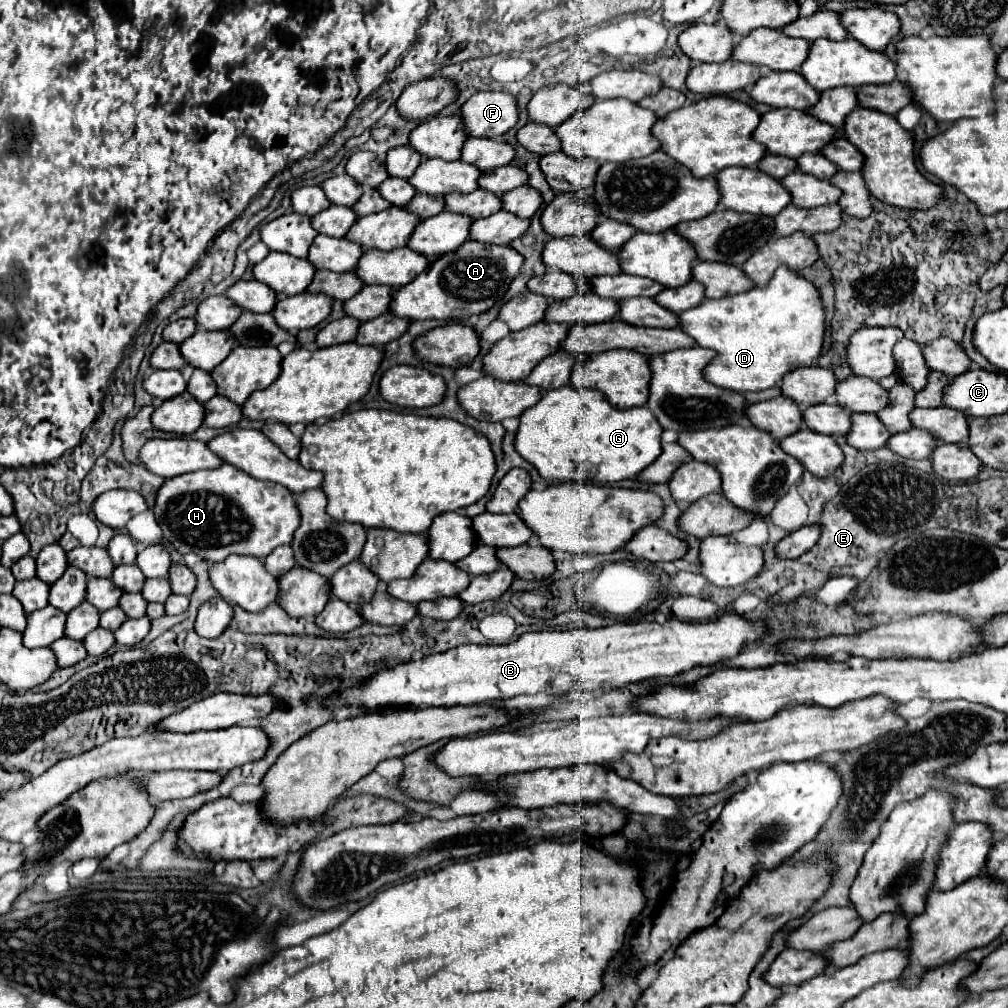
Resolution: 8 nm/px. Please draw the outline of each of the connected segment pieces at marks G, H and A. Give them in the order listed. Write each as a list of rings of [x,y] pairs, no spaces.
[[[563,386],[557,390],[549,390],[541,396],[541,400],[527,408],[519,416],[519,428],[515,434],[515,450],[533,464],[539,476],[547,482],[591,482],[591,484],[611,484],[619,480],[633,480],[637,474],[647,468],[661,454],[661,432],[663,428],[655,420],[653,412],[643,408],[613,408],[605,396],[597,390],[581,392],[575,386]]]
[[[229,464],[165,480],[157,490],[153,514],[163,530],[163,538],[179,554],[185,556],[189,552],[195,552],[207,562],[223,562],[231,554],[255,556],[263,560],[277,546],[291,542],[293,532],[299,528],[299,510],[295,510],[295,498],[289,490],[285,490],[285,486],[279,486],[275,482],[259,482]]]
[[[467,240],[455,252],[439,256],[413,282],[391,294],[389,312],[407,320],[455,320],[489,310],[519,274],[523,256],[509,246],[485,246]]]

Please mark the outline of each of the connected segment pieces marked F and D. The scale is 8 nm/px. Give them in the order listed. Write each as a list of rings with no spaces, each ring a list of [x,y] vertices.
[[[477,92],[459,112],[471,138],[499,138],[517,124],[517,102],[507,92]]]
[[[781,266],[765,288],[753,288],[749,292],[725,296],[721,300],[703,300],[699,306],[679,314],[677,328],[689,334],[697,342],[697,346],[711,348],[717,352],[713,362],[705,366],[703,378],[719,388],[743,394],[743,392],[759,392],[773,388],[777,382],[781,382],[781,378],[787,372],[801,366],[811,366],[823,346],[823,334],[825,334],[823,322],[825,322],[825,312],[817,288],[809,280],[801,278],[797,272]]]

